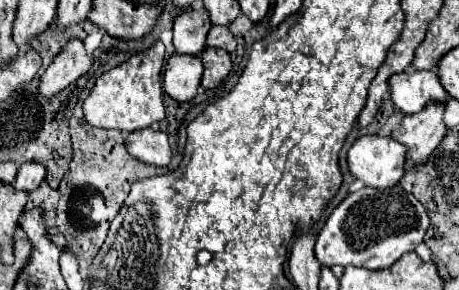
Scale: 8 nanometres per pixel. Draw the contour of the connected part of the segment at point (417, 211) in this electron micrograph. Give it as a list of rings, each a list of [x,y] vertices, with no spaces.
[[[399,184],[393,188],[361,188],[351,192],[329,216],[317,236],[315,256],[323,266],[359,266],[367,270],[383,270],[395,264],[403,254],[413,252],[425,238],[429,216],[425,206]]]

